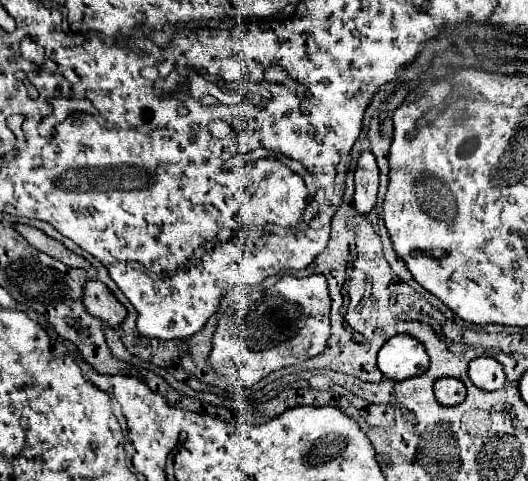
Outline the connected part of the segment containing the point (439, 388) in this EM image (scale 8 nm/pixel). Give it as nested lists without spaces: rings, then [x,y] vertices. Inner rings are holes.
[[[440,377],[434,383],[434,393],[438,403],[442,405],[458,405],[466,397],[466,387],[460,379],[454,377]]]

